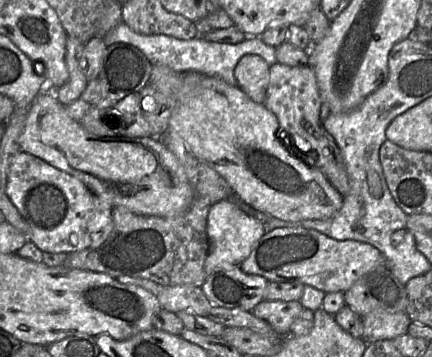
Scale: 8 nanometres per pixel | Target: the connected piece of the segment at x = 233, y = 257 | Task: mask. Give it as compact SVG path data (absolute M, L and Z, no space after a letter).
M232 198L211 206L207 216L208 253L204 262L207 275L223 266L240 265L250 254L255 243L265 234L262 220L247 213Z

